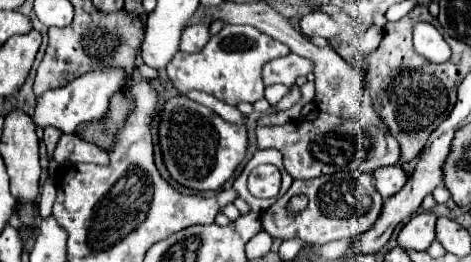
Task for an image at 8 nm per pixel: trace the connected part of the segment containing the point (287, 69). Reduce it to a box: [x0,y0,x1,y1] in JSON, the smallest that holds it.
[263,54,311,86]

